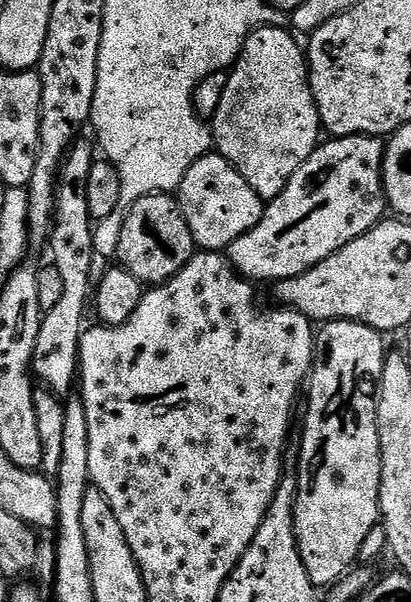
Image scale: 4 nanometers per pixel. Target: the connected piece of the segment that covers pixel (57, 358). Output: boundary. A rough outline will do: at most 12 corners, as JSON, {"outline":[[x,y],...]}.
{"outline":[[96,149],[58,171],[48,250],[64,295],[42,314],[32,373],[65,395],[78,377],[92,297],[95,222],[86,180]]}

